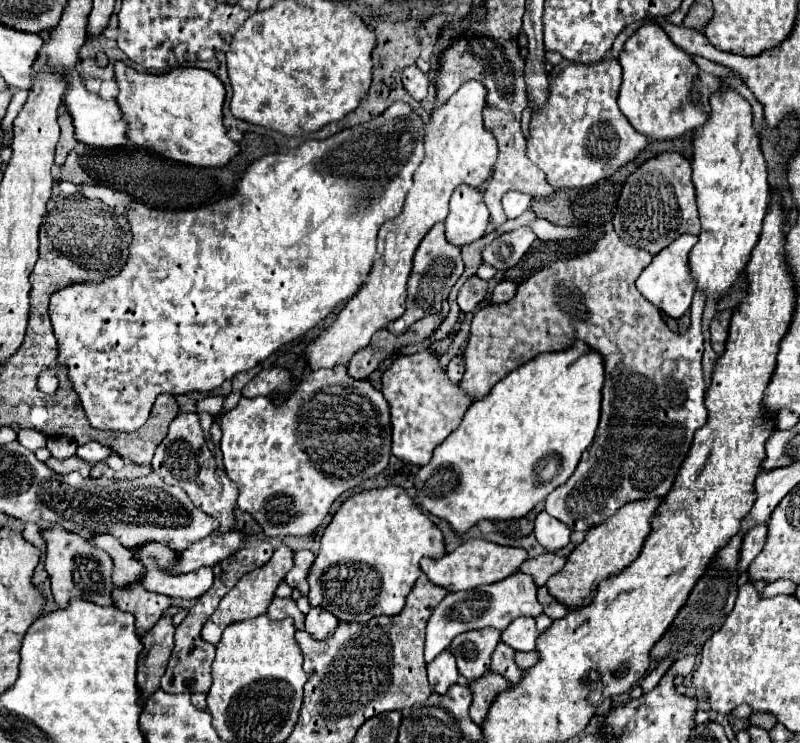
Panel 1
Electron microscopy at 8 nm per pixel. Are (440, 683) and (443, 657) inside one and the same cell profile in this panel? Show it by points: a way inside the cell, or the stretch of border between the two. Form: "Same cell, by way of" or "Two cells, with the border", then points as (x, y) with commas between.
Same cell, by way of (445, 671)

